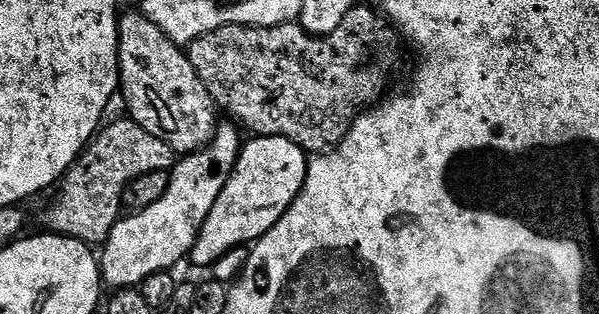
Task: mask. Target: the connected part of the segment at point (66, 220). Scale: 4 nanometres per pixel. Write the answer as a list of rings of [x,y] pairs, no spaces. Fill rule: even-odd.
[[[130,118],[123,119],[108,129],[105,127],[97,131],[80,159],[64,173],[58,184],[60,193],[56,201],[44,212],[49,233],[69,236],[89,246],[103,245],[116,221],[121,219],[120,199],[128,183],[151,172],[167,173],[173,167],[174,153],[170,145],[162,142],[162,138],[154,138],[154,134],[142,130],[142,126]]]

